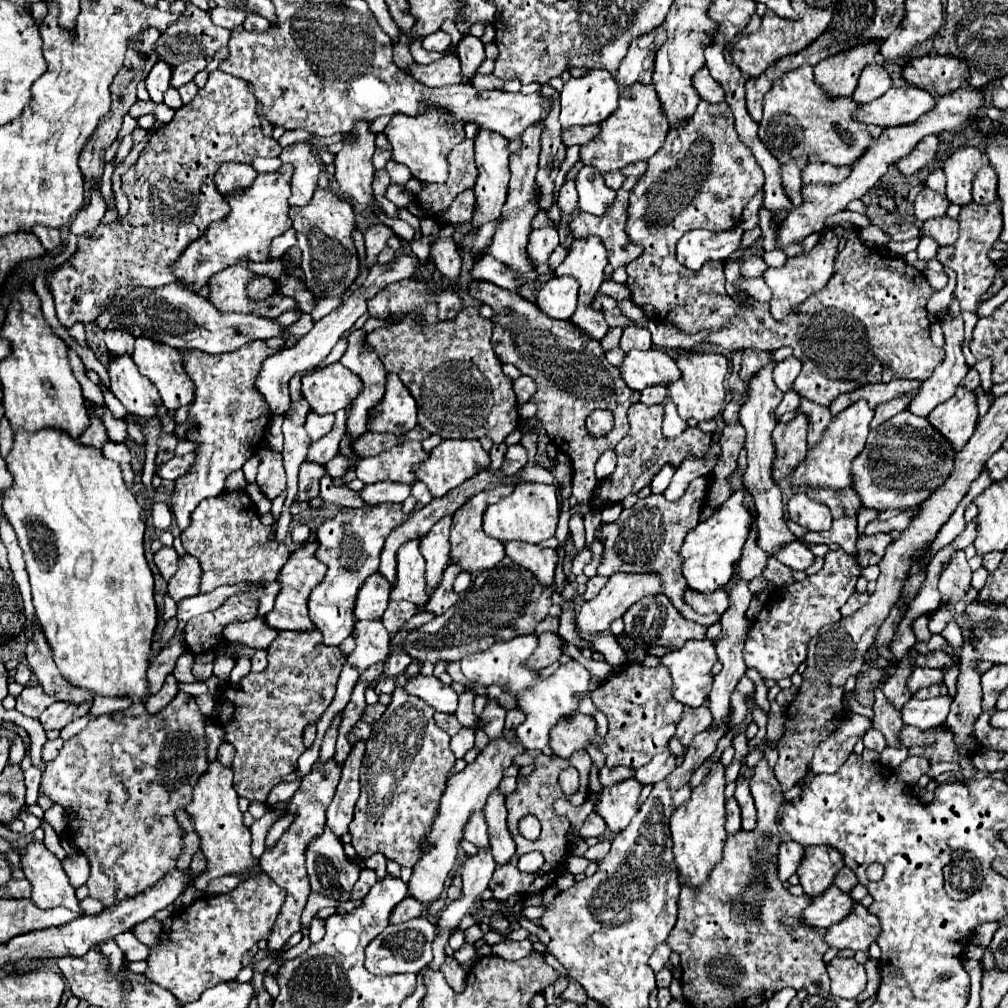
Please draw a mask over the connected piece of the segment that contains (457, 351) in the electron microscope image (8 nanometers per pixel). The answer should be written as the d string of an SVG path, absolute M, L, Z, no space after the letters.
M464 308L454 320L438 324L418 324L410 318L376 328L366 334L366 346L372 348L382 360L386 372L394 372L410 390L412 398L418 404L418 424L430 434L442 438L484 438L488 436L494 444L502 444L504 438L518 428L518 406L512 390L512 380L504 376L502 362L492 350L490 344L492 322L480 316L478 308Z

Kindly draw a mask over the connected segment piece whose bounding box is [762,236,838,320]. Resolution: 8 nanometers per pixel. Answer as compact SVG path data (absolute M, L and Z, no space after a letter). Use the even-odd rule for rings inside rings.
M828 236L828 240L822 240L814 246L814 250L810 250L810 254L802 254L802 256L794 256L794 258L786 258L786 264L780 268L768 268L766 274L762 274L766 286L772 290L772 298L770 298L770 314L772 318L786 318L788 312L802 304L810 294L822 290L826 286L826 282L830 280L832 272L834 272L834 258L838 254L838 238L836 236Z

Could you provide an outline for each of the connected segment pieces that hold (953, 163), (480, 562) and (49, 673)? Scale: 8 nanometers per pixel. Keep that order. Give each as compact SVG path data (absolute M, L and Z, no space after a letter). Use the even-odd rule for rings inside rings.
M960 146L944 160L946 196L954 204L972 202L972 180L982 168L982 152L972 146Z
M501 484L500 486L480 492L472 497L460 510L456 510L450 530L450 564L458 564L464 572L480 572L494 568L504 558L504 544L500 540L488 538L484 534L482 518L488 504L498 502L505 496L510 495L514 490L512 484Z
M32 622L32 630L34 630L34 636L32 636L32 640L28 640L26 658L28 658L28 666L34 670L44 692L54 694L62 702L74 702L74 704L92 700L94 696L90 696L88 690L76 688L74 684L66 682L66 678L62 678L58 666L54 664L52 650L50 650L38 622Z

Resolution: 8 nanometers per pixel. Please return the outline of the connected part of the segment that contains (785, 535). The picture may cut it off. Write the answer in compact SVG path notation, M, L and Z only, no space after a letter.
M772 362L770 366L764 366L758 374L754 374L754 380L750 380L748 384L748 400L740 408L740 424L746 428L746 450L748 450L748 468L742 480L748 492L752 494L756 510L758 510L758 546L768 554L774 554L782 544L796 540L796 536L788 530L786 520L784 520L782 492L770 476L772 462L774 462L774 442L772 442L772 430L776 426L774 410L782 400L782 392L776 388L772 380L774 366L776 362Z

